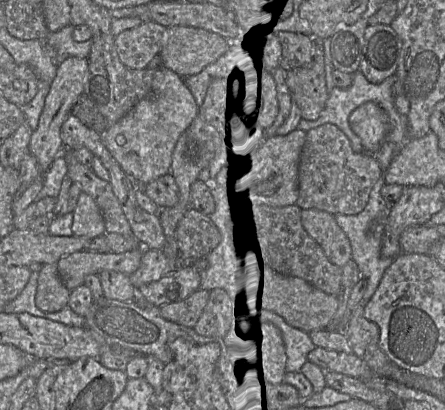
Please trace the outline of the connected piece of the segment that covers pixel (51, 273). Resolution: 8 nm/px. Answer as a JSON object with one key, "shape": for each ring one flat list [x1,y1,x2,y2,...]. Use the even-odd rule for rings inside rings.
{"shape":[[45,264,38,276,37,307,48,313,61,311,68,305,70,293,60,277,57,264]]}

